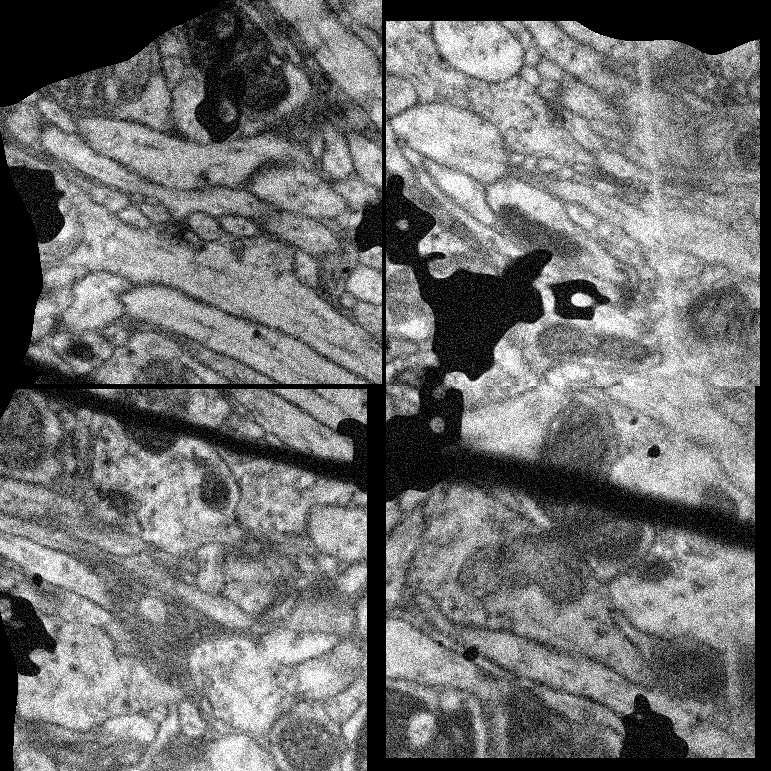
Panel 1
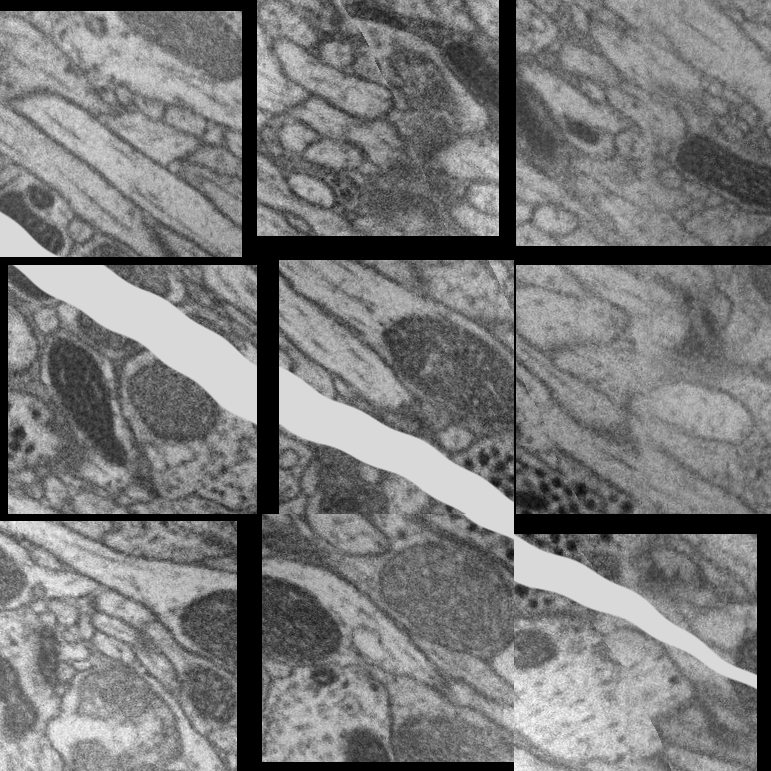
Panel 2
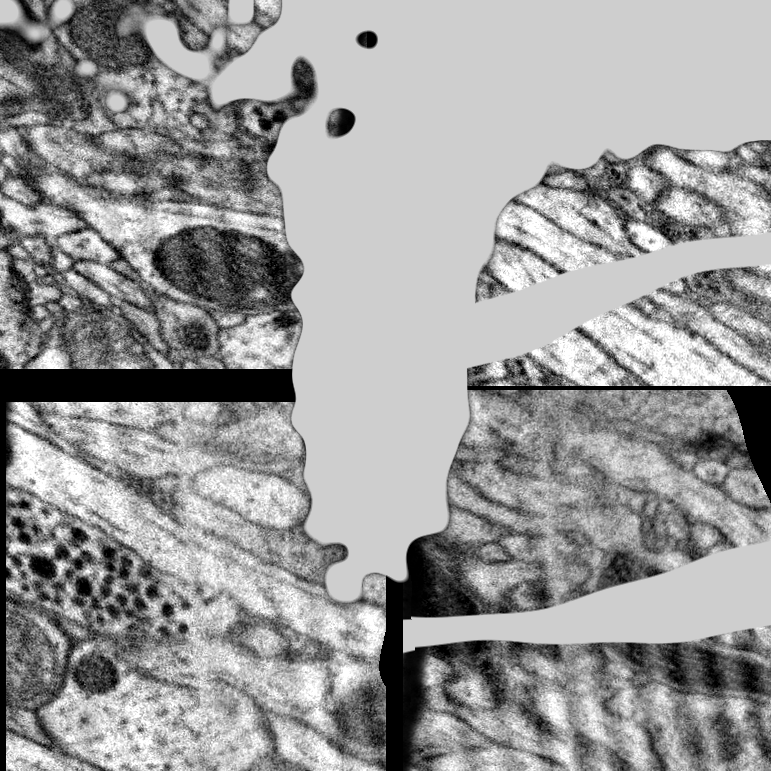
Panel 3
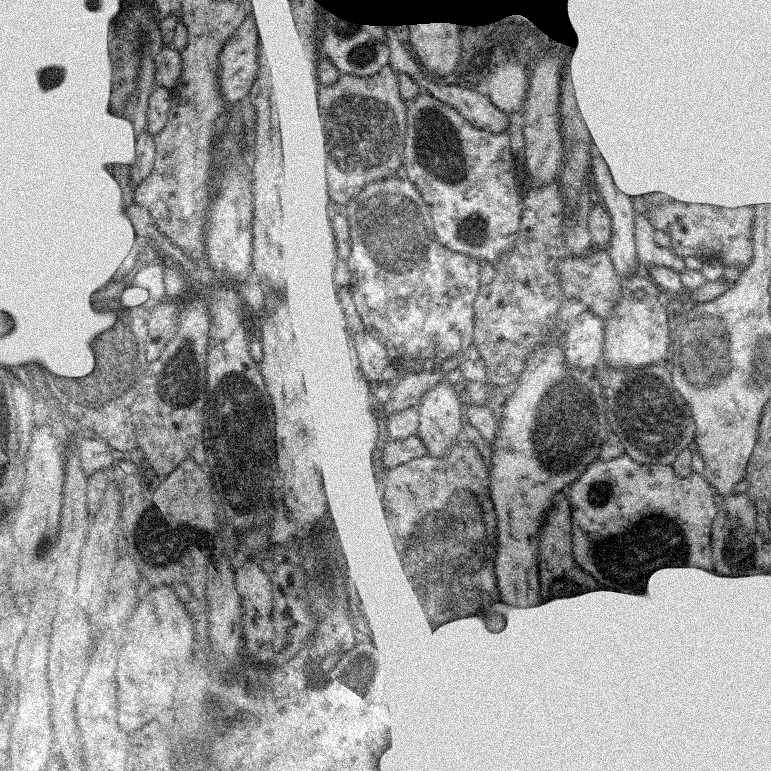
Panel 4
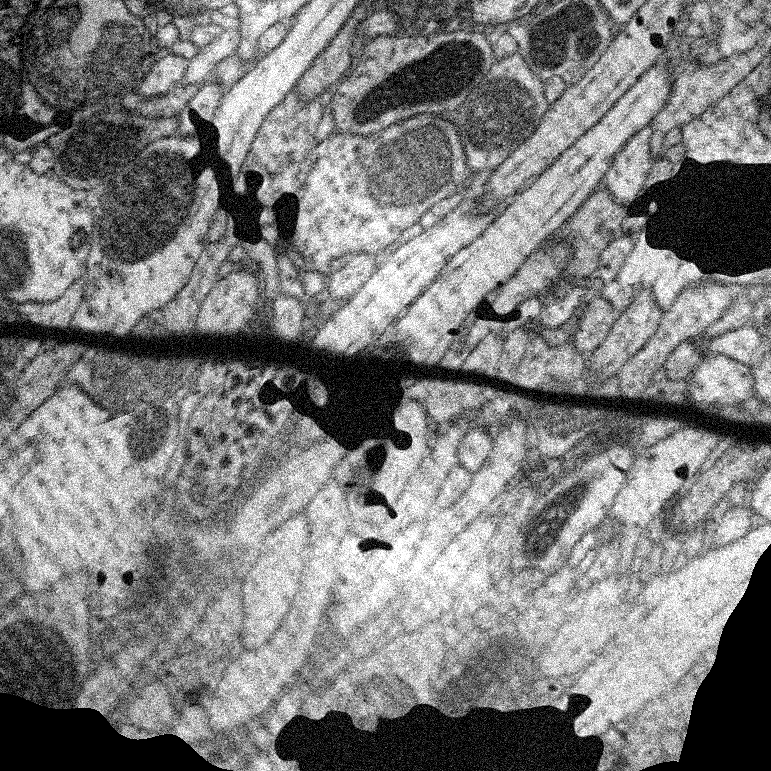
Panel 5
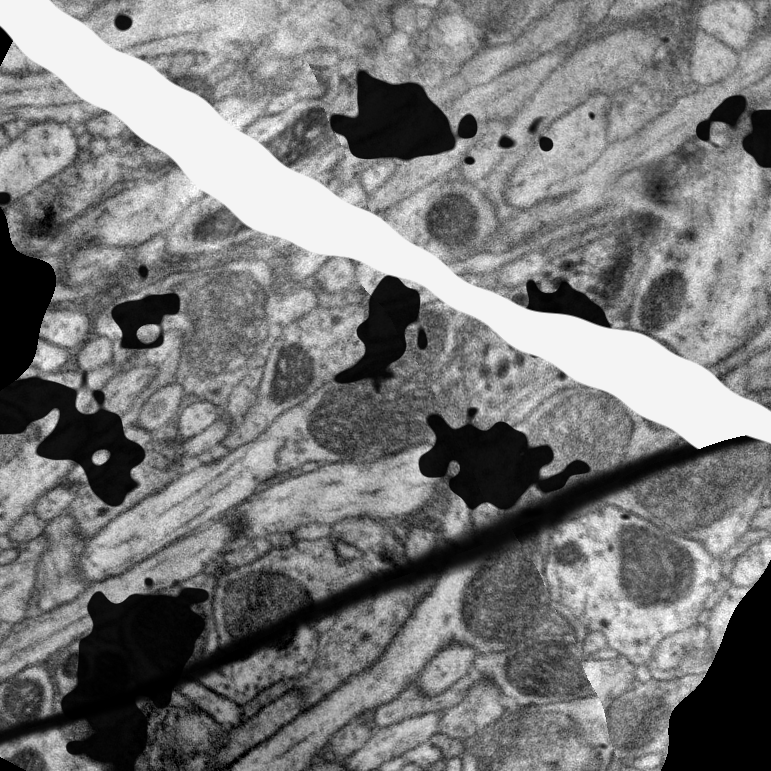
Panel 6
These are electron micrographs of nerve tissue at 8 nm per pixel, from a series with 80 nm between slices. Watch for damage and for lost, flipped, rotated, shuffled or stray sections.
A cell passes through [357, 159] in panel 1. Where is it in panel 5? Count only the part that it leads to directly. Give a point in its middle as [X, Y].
[725, 381]

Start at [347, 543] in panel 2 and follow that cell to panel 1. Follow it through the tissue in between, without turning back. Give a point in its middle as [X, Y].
[352, 535]

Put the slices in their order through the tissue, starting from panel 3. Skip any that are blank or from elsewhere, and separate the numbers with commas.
3, 2, 5, 6, 4, 1

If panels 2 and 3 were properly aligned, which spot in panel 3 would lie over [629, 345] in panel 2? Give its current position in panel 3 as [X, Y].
[161, 428]

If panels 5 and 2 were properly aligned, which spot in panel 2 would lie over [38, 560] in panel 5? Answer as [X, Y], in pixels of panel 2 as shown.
[665, 688]

